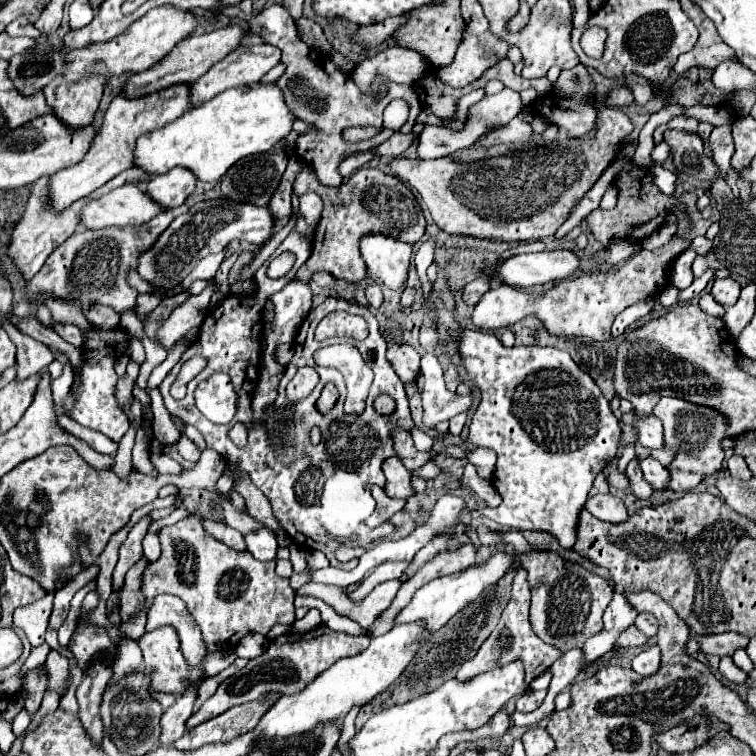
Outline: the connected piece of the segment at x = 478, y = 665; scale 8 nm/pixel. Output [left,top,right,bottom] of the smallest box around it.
[457,569,561,681]

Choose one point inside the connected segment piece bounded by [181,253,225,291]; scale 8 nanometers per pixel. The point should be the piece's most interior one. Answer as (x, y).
(206, 270)

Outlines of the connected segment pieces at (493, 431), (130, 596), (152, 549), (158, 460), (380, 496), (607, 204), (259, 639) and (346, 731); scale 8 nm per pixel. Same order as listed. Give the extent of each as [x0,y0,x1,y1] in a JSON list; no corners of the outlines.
[[443,329,623,547],[120,557,147,622],[143,533,161,561],[147,445,181,473],[367,485,405,527],[601,183,617,209],[235,633,265,659],[337,707,361,753]]

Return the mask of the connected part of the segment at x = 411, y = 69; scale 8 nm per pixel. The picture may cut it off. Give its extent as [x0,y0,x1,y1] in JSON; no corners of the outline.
[353,45,428,93]

